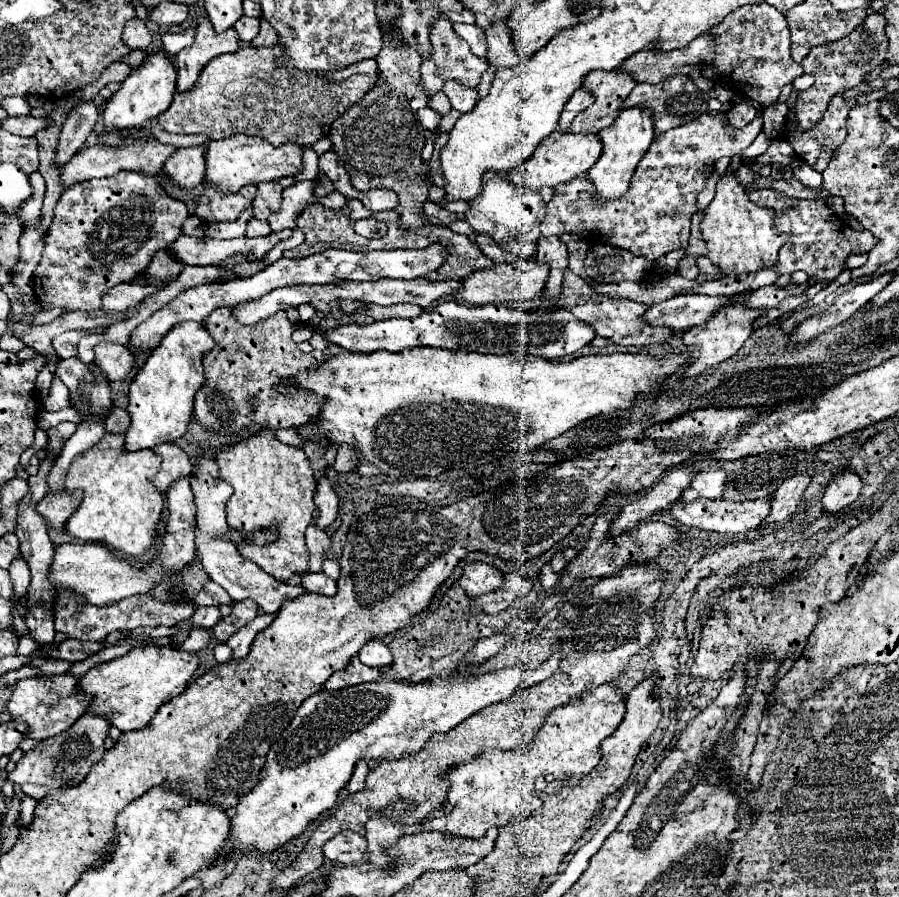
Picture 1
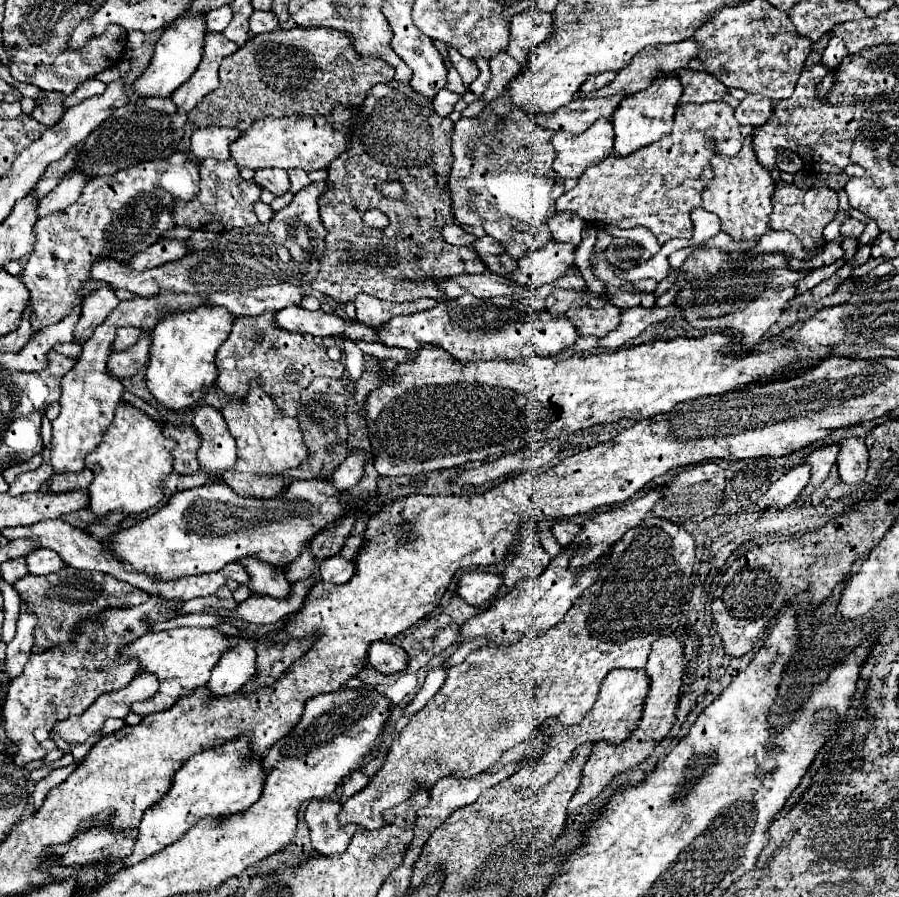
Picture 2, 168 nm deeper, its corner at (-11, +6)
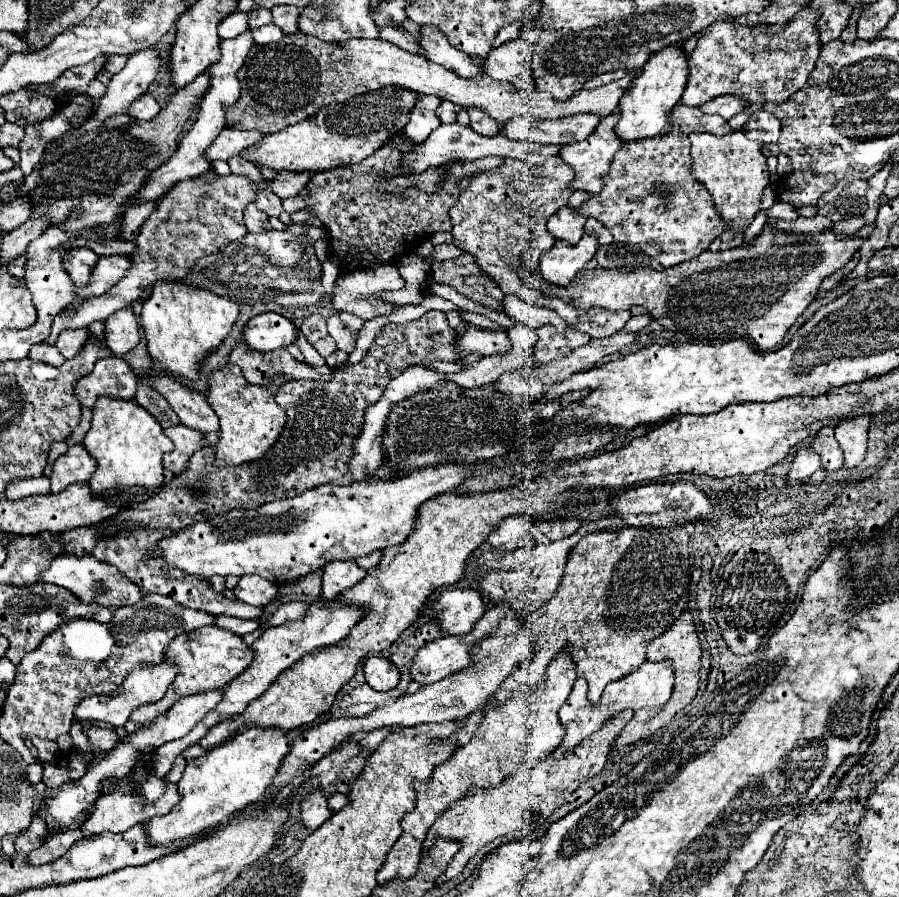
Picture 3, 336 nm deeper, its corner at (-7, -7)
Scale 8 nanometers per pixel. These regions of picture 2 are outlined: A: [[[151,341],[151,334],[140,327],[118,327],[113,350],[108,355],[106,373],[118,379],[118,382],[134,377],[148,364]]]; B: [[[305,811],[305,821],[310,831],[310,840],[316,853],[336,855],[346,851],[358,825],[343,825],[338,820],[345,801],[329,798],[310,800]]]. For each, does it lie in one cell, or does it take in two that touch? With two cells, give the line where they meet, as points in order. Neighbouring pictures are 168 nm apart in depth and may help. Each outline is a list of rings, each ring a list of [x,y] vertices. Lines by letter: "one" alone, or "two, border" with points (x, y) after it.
A: two, border (143, 331), (131, 346), (123, 349), (113, 349)
B: one

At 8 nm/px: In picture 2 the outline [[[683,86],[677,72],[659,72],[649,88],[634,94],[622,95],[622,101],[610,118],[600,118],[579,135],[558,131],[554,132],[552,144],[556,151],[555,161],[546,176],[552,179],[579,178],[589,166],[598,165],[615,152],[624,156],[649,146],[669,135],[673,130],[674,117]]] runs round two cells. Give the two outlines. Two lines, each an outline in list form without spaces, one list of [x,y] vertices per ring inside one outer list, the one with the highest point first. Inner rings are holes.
[[[659,72],[649,88],[634,94],[622,95],[621,103],[610,117],[614,128],[616,155],[630,154],[669,135],[673,130],[674,117],[682,92],[683,86],[679,82],[677,72]]]
[[[600,118],[579,135],[554,132],[555,161],[546,176],[552,179],[579,178],[589,166],[598,165],[614,152],[614,128],[610,118]]]

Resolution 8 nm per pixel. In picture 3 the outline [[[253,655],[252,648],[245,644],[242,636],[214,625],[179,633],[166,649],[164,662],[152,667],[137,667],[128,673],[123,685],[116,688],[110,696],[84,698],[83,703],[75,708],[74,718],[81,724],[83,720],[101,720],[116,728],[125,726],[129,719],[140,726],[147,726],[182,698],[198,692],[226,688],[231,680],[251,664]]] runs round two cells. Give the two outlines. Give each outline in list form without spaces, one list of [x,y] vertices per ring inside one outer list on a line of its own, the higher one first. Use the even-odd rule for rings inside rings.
[[[203,626],[193,630],[193,632],[179,633],[174,640],[171,640],[170,647],[164,653],[164,661],[176,665],[177,675],[169,689],[164,694],[164,698],[144,704],[141,708],[131,713],[131,721],[140,726],[152,724],[159,716],[163,716],[173,705],[182,698],[198,694],[198,692],[214,691],[216,688],[226,688],[245,668],[253,661],[252,648],[245,644],[242,636],[237,636],[229,630],[217,628],[217,626]]]
[[[166,661],[152,667],[137,667],[133,672],[128,673],[123,685],[116,688],[115,693],[110,696],[99,695],[84,698],[83,703],[75,708],[74,718],[81,724],[83,724],[83,720],[101,720],[113,724],[116,728],[123,727],[134,710],[141,708],[144,704],[152,704],[164,698],[164,694],[175,679],[177,671],[176,665]]]

